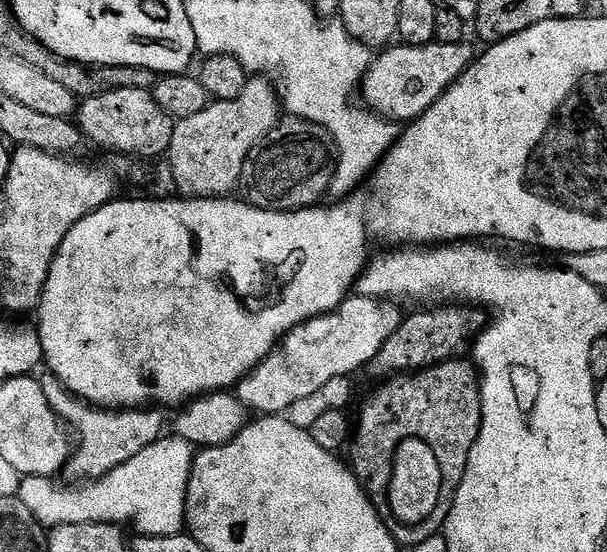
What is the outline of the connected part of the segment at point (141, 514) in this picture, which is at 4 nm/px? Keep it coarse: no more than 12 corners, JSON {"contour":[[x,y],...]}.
{"contour":[[162,436],[81,490],[24,476],[45,528],[185,529],[197,447]]}

